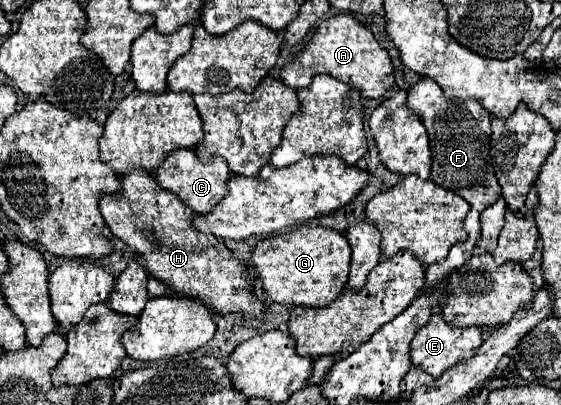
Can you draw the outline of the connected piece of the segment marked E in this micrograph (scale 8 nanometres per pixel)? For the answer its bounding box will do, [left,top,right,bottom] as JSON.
[412,313,482,377]

